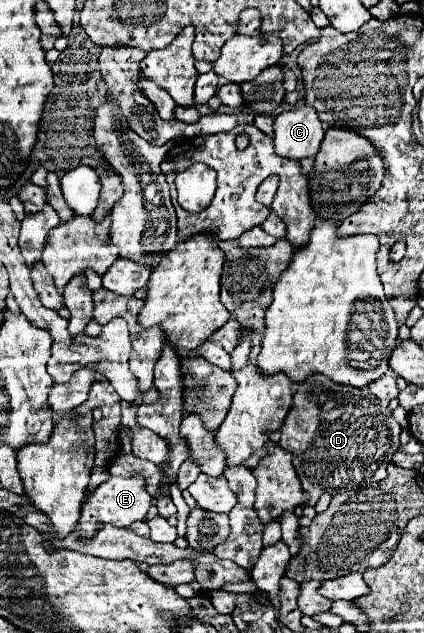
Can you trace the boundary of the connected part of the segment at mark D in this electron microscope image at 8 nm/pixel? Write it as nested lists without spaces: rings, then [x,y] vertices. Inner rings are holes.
[[[314,374],[314,378],[308,378],[304,384],[296,386],[294,406],[284,420],[278,444],[294,456],[294,468],[304,492],[308,492],[310,496],[310,506],[316,506],[324,492],[336,494],[342,490],[366,488],[386,478],[386,468],[400,448],[402,430],[394,420],[388,404],[382,404],[368,394],[368,390],[356,390],[350,386],[328,382],[324,374]]]

